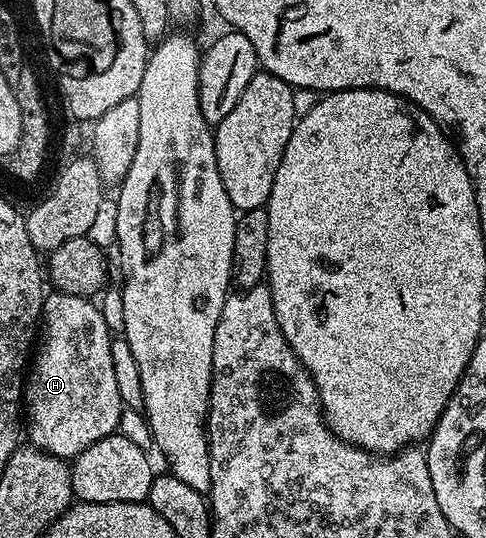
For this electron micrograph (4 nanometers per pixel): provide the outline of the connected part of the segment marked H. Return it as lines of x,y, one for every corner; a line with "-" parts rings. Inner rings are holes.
58,290
44,299
41,317
43,345
40,348
38,345
25,376
23,400
26,419
27,416
31,419
30,443
68,462
80,456
93,442
116,435
124,410
121,394
117,394
117,377
113,375
113,332
107,329
107,320
95,302
86,296
74,296

